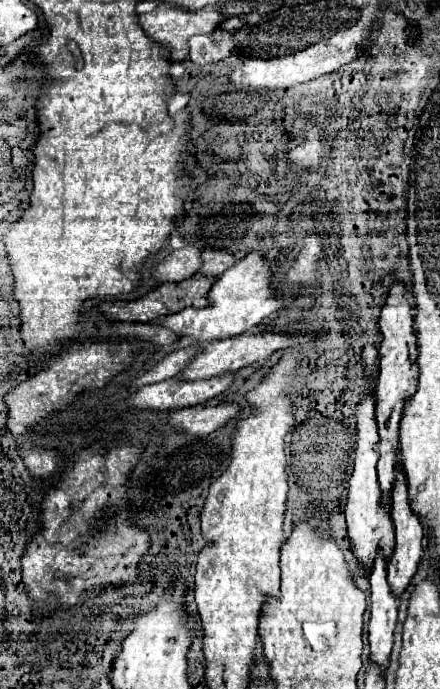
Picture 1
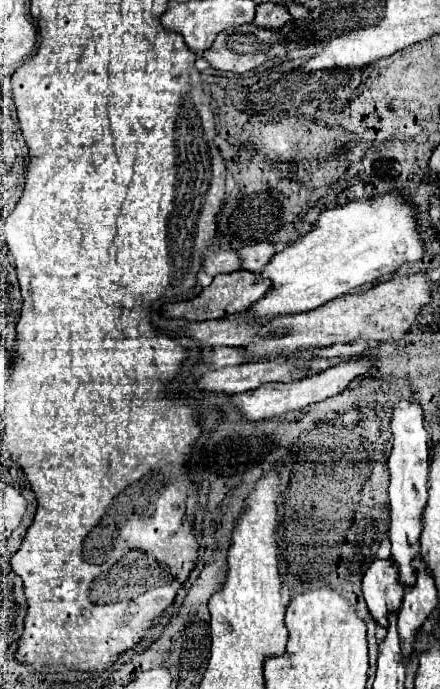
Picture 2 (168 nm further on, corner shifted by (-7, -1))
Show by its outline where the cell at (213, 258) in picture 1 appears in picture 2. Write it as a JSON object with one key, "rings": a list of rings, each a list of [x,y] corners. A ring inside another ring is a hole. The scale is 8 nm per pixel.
{"rings":[[[259,242],[259,244],[249,244],[239,250],[243,258],[243,270],[251,272],[261,272],[267,266],[267,260],[277,252],[277,246],[271,242]]]}

